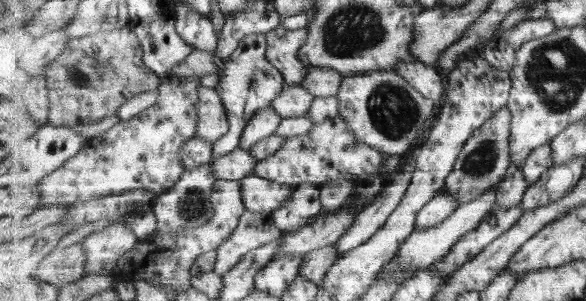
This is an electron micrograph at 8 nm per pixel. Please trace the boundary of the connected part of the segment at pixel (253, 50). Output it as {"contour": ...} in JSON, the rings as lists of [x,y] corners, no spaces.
{"contour":[[[251,33],[240,40],[233,54],[222,62],[219,72],[219,83],[216,89],[223,97],[226,111],[230,120],[230,132],[214,144],[213,162],[221,159],[241,145],[241,137],[247,123],[264,108],[271,107],[273,101],[281,94],[286,84],[281,71],[267,58],[268,38],[263,33]]]}

